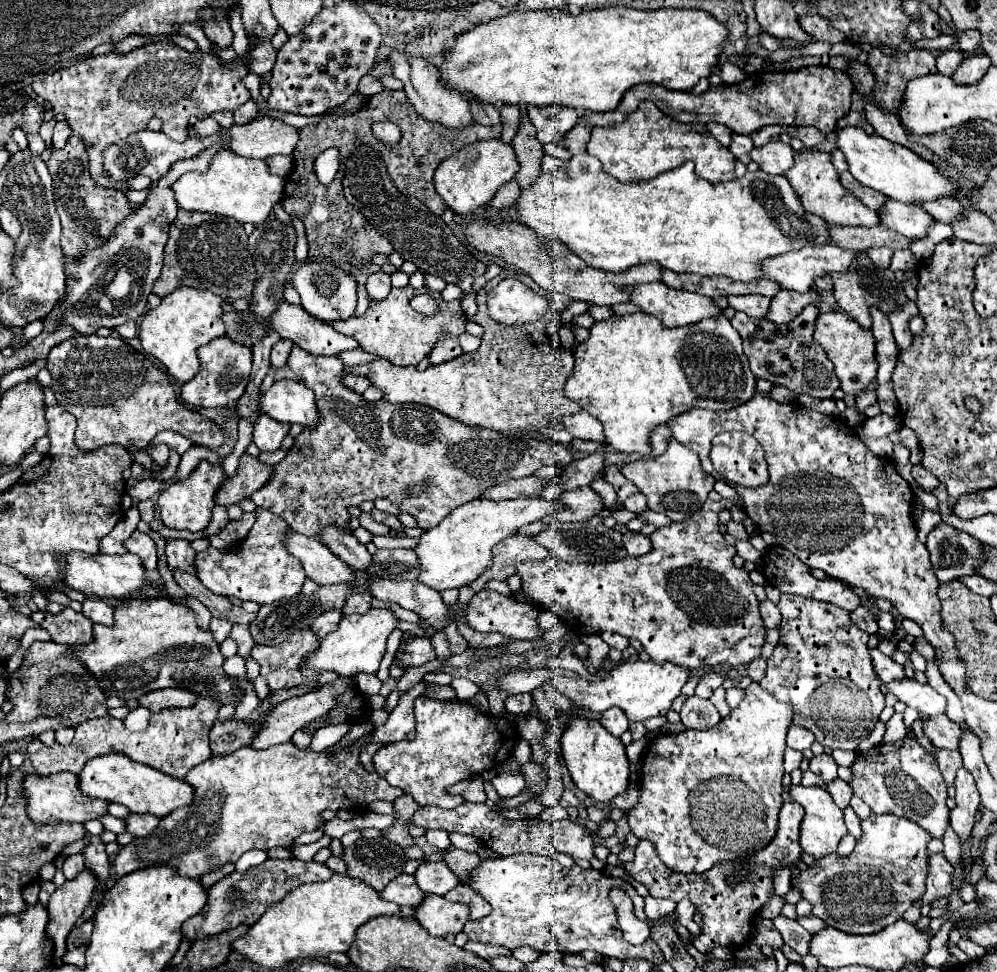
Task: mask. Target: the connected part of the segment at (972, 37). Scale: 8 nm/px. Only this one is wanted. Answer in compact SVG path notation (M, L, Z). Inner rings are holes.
M965 29L959 33L959 49L961 51L971 53L979 45L979 41L981 41L981 35L977 29Z

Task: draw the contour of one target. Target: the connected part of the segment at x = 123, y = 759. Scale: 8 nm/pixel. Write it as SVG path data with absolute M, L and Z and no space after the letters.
M107 753L89 759L79 773L79 789L87 797L121 803L131 813L151 813L155 817L165 817L173 809L189 805L193 801L193 787L183 779L173 779L119 753Z

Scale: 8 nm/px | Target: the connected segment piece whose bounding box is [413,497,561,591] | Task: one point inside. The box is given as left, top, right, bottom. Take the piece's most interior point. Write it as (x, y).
(453, 554)

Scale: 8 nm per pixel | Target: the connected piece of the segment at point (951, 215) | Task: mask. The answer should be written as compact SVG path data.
M935 199L933 203L921 203L921 207L933 217L933 221L937 223L951 223L955 221L961 211L963 211L963 205L957 201L957 199Z

